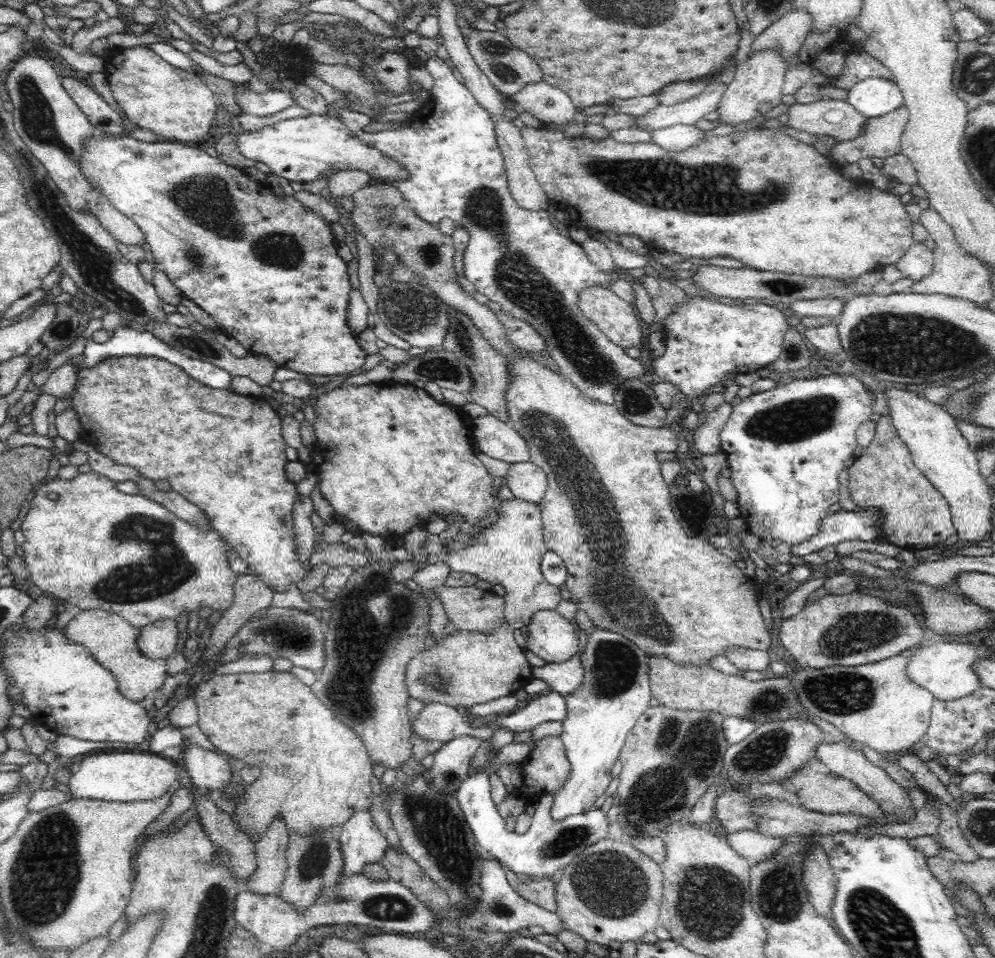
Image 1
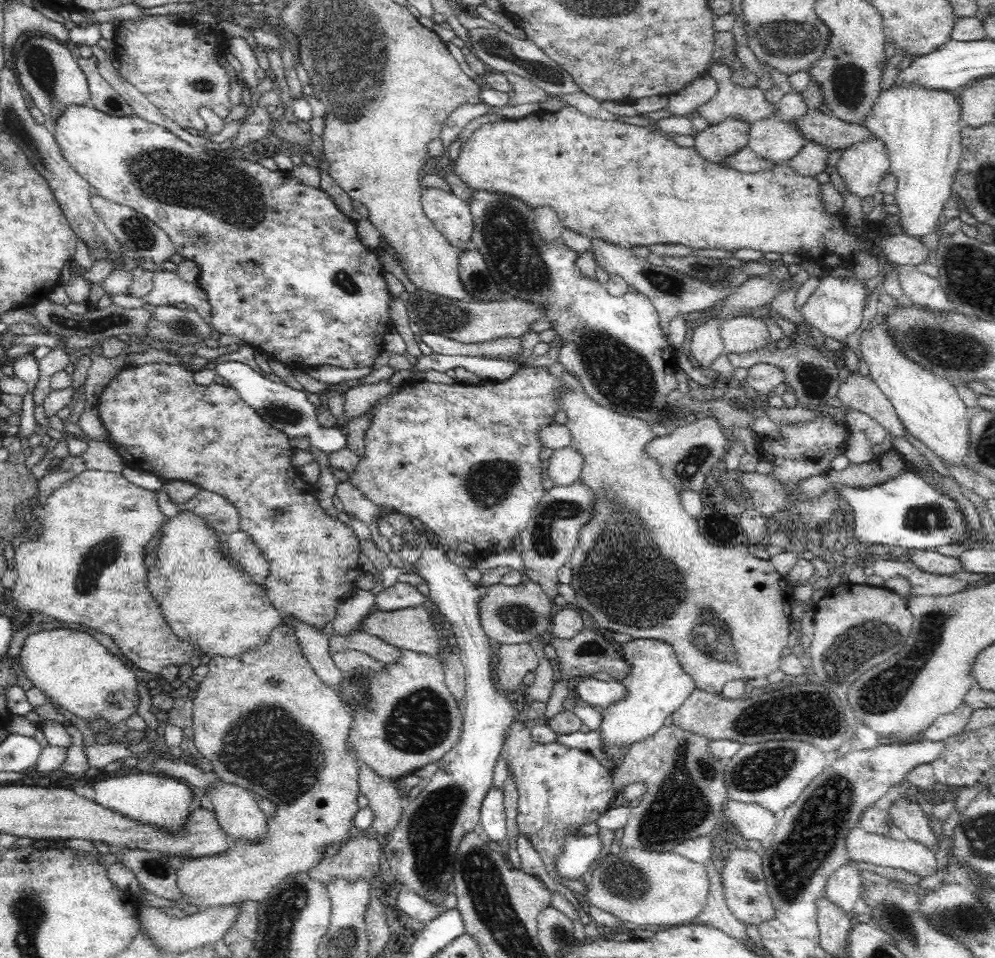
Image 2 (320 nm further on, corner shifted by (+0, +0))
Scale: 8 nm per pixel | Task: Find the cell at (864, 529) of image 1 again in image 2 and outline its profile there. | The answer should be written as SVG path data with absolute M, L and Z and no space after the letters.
M904 472L902 476L880 486L860 489L838 483L836 489L839 496L842 496L852 508L852 536L860 544L877 544L877 546L907 548L909 550L936 550L945 544L960 544L957 542L957 538L961 535L966 524L963 522L963 516L959 516L955 511L954 503L951 500L934 492L911 472Z

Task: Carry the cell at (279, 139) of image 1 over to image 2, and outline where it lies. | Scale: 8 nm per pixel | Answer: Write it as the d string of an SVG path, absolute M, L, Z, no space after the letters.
M421 186L422 202L426 217L448 238L458 245L460 252L470 246L472 215L466 201L440 188Z

